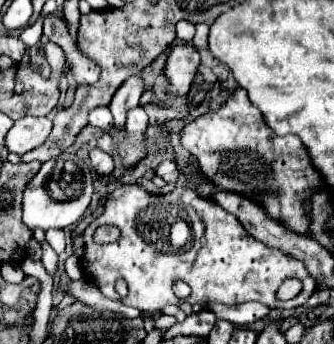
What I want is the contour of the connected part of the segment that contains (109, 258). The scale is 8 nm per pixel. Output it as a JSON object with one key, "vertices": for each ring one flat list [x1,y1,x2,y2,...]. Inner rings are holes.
{"vertices":[[122,184,112,192,112,196,108,196,108,200,104,204,104,214,100,218,96,218,84,230,82,236,86,242,84,260,82,260,82,268,84,268,86,276,110,300,120,300,120,296,114,290,114,282,118,278,124,278,128,284,128,296,122,298,122,304,134,306,142,312,158,312,166,304,182,304,182,302,190,302,190,304,220,302,220,304,234,306,234,304,242,304,242,302,250,302,250,300,262,302,272,308,298,308,314,292,314,276,306,270,302,260,296,260,288,252,264,246,260,240,256,240,254,236,250,236,246,232,246,228,238,222,238,218,234,214,226,212,212,200,200,198,198,192,192,188,174,188,168,194,148,194,140,186],[104,224,120,228,118,242,114,242,114,244,96,244,94,242,92,236,96,232,96,228,104,226],[290,276,302,280,302,284,304,284,302,294,294,300,280,302,276,298,276,290],[174,280,184,280,192,288,192,294,186,300,178,300,174,296,174,292,172,292]]}

